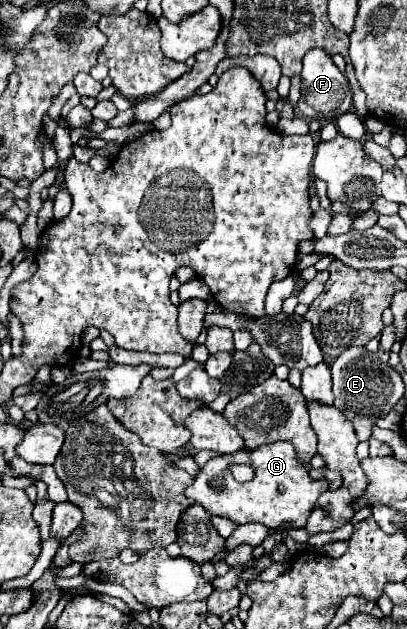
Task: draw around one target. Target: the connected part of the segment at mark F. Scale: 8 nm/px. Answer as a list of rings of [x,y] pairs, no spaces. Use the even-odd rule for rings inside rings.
[[[311,49],[303,57],[301,99],[297,103],[299,113],[311,119],[319,119],[319,121],[335,121],[339,115],[347,113],[351,105],[353,105],[353,93],[351,93],[347,77],[337,69],[331,55],[323,53],[323,49]]]

